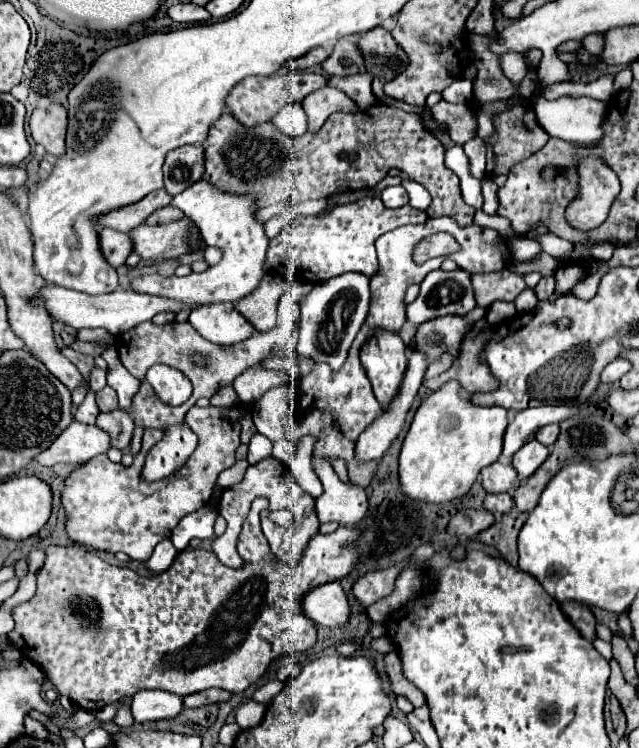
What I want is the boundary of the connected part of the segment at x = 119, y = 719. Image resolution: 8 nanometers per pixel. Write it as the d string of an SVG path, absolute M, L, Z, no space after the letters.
M122 704L113 719L113 721L121 728L129 728L134 724L134 718L131 714L130 707L124 707L126 704Z

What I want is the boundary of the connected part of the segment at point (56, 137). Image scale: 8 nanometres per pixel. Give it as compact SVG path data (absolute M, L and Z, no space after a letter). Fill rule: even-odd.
M62 104L36 108L30 116L30 132L36 144L42 144L52 156L64 154L66 136L66 110Z

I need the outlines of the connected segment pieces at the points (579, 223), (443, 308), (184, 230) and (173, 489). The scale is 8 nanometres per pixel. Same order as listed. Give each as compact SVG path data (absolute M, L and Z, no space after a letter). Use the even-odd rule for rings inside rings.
M586 158L578 166L580 198L566 208L565 217L574 228L592 230L604 222L614 196L620 192L616 174L600 162L600 158Z
M464 270L430 272L422 284L418 298L406 306L406 320L412 324L422 324L436 316L446 314L468 314L476 308L470 274Z
M182 218L162 226L138 226L130 232L134 240L134 252L142 260L168 260L180 258L192 252L194 246L188 242L188 230L194 226L190 218Z
M234 404L230 408L194 406L186 414L186 424L198 436L198 446L188 462L164 480L148 482L140 476L146 454L160 440L160 430L144 430L142 450L130 468L112 464L108 458L92 458L82 468L74 470L66 478L66 488L62 494L62 504L68 514L66 530L70 538L76 544L94 550L104 550L110 554L124 552L132 560L148 560L154 546L160 540L170 538L172 530L186 514L192 514L208 504L218 474L234 464L234 452L240 446L242 416L242 404Z

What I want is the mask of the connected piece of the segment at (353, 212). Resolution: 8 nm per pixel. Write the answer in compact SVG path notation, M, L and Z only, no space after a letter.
M360 198L358 202L342 204L332 208L326 214L318 216L298 216L288 226L282 228L278 236L270 240L264 268L272 272L278 264L288 264L292 268L304 268L316 274L318 282L338 276L345 272L359 272L373 276L378 270L378 258L374 250L374 242L384 232L390 232L398 226L410 222L424 222L428 214L424 210L416 210L412 206L402 206L398 210L384 208L380 198Z

